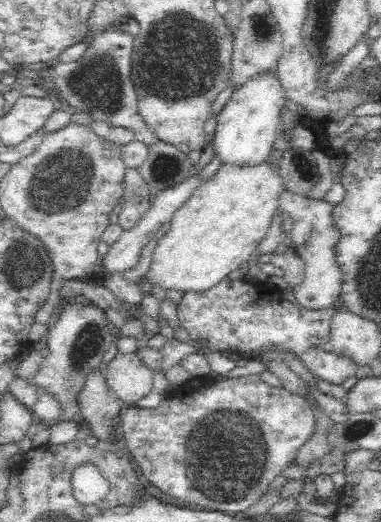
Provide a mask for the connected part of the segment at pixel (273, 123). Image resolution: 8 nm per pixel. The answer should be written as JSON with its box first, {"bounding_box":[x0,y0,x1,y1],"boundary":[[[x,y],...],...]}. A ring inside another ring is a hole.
{"bounding_box":[209,77,284,168],"boundary":[[[258,77],[246,87],[234,91],[216,118],[216,133],[209,139],[216,161],[222,168],[260,168],[272,153],[281,128],[280,112],[284,109],[284,93],[275,77]]]}

